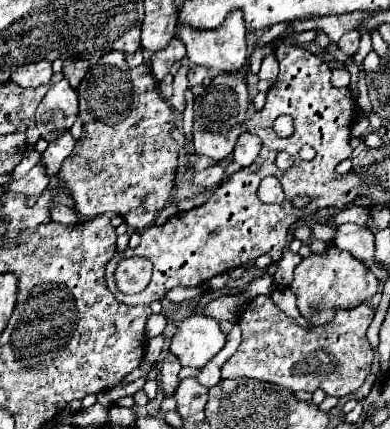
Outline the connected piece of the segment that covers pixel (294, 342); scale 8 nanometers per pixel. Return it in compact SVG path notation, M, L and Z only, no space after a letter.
M258 296L244 306L242 318L238 320L242 342L222 366L222 378L256 378L292 392L314 392L322 388L328 396L344 398L358 390L368 376L374 352L366 340L366 330L372 318L374 308L360 304L352 310L338 310L336 318L324 326L306 330L286 316L272 298Z

